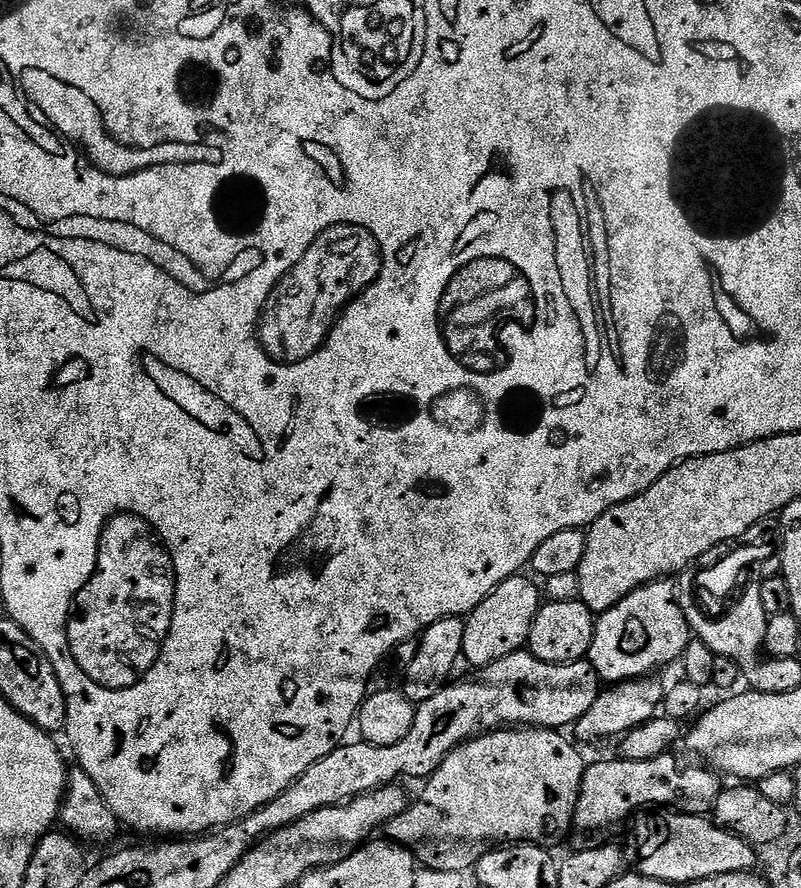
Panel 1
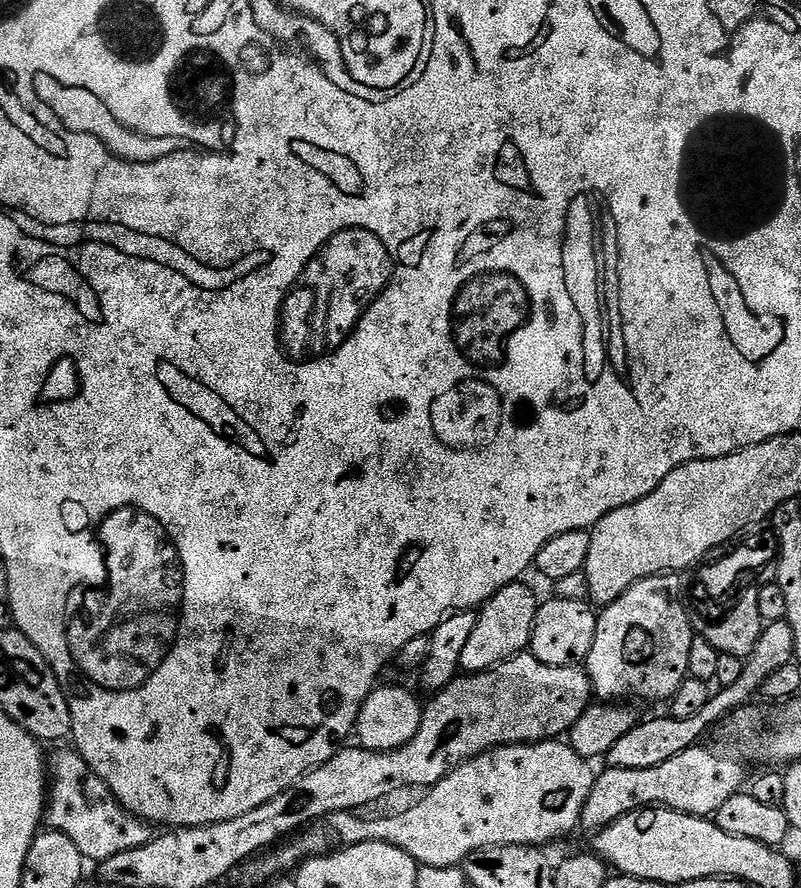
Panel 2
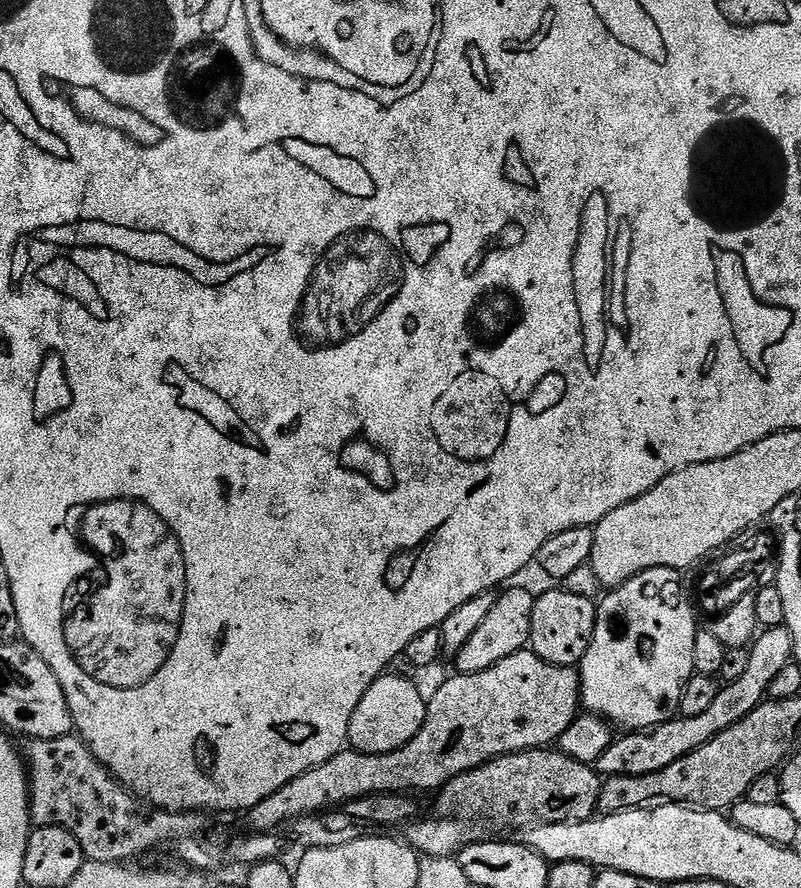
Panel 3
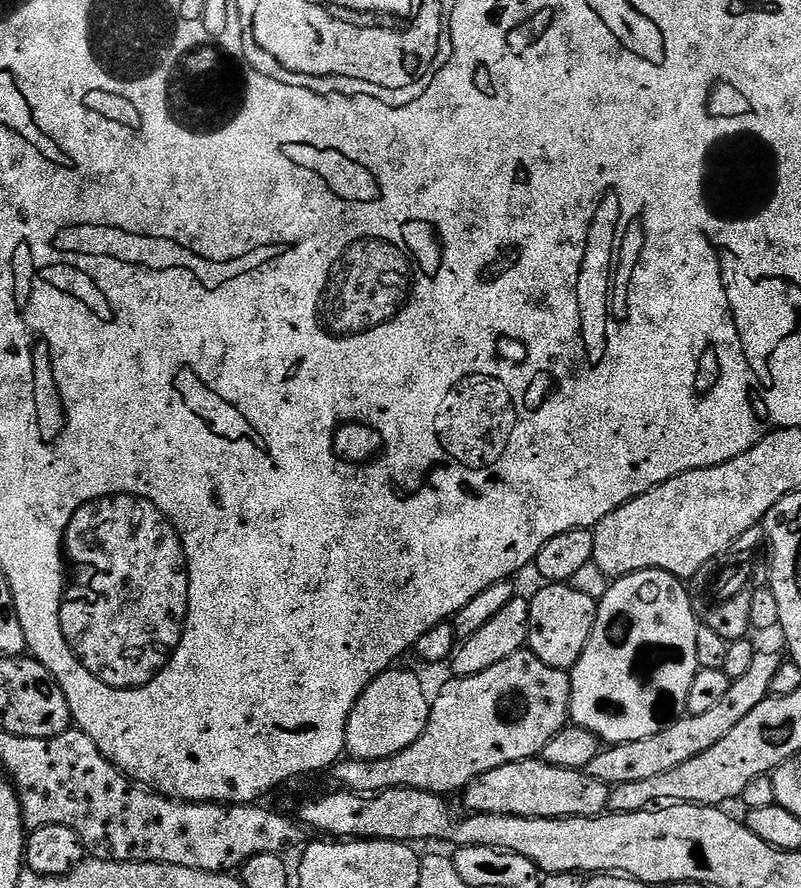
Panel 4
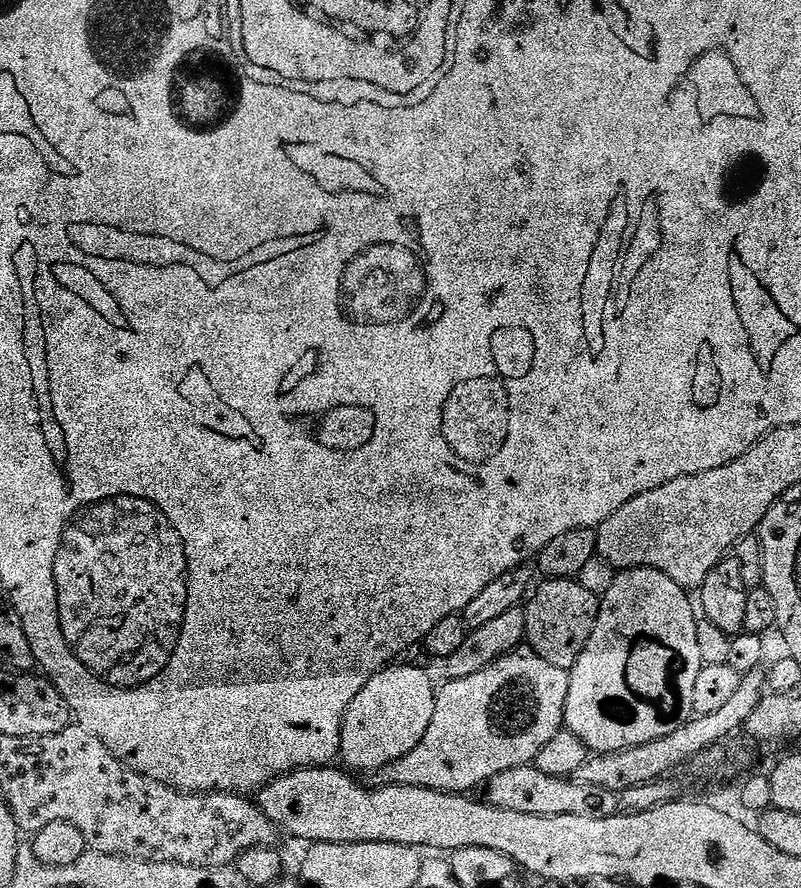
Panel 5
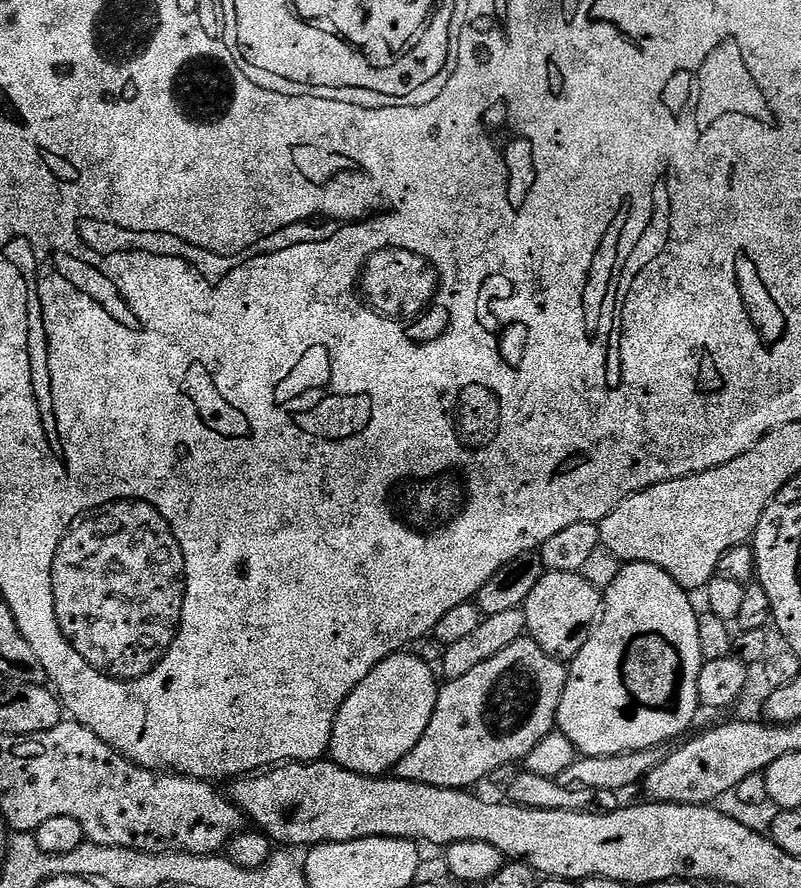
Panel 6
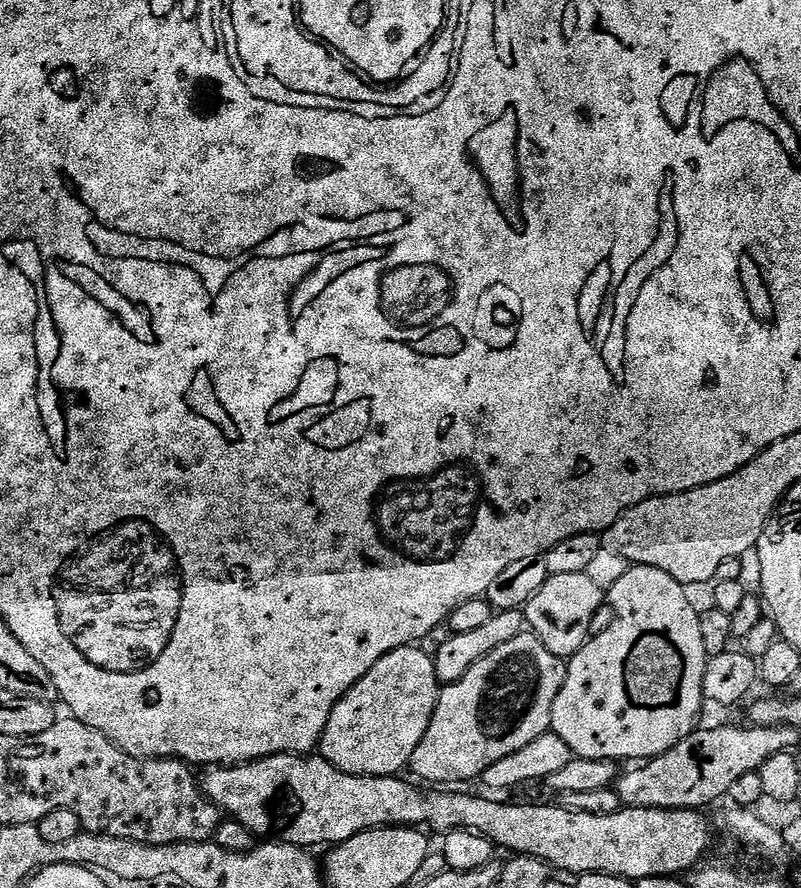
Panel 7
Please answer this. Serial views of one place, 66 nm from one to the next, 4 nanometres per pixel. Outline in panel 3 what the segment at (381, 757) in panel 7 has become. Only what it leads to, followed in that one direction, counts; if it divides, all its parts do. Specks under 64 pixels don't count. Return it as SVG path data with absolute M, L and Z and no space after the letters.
M385 674L378 677L362 694L362 702L358 702L358 710L354 710L354 718L350 718L350 730L348 731L348 744L355 751L366 754L386 754L406 746L414 734L422 726L426 718L425 693L420 693L420 688L412 680L404 676L392 676Z

